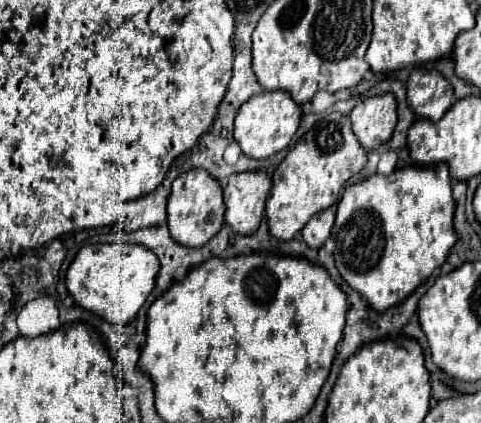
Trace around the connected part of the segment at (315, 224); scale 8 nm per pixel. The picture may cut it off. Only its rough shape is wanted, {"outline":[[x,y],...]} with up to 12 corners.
{"outline":[[333,208],[315,214],[301,230],[309,248],[321,248],[329,238]]}

